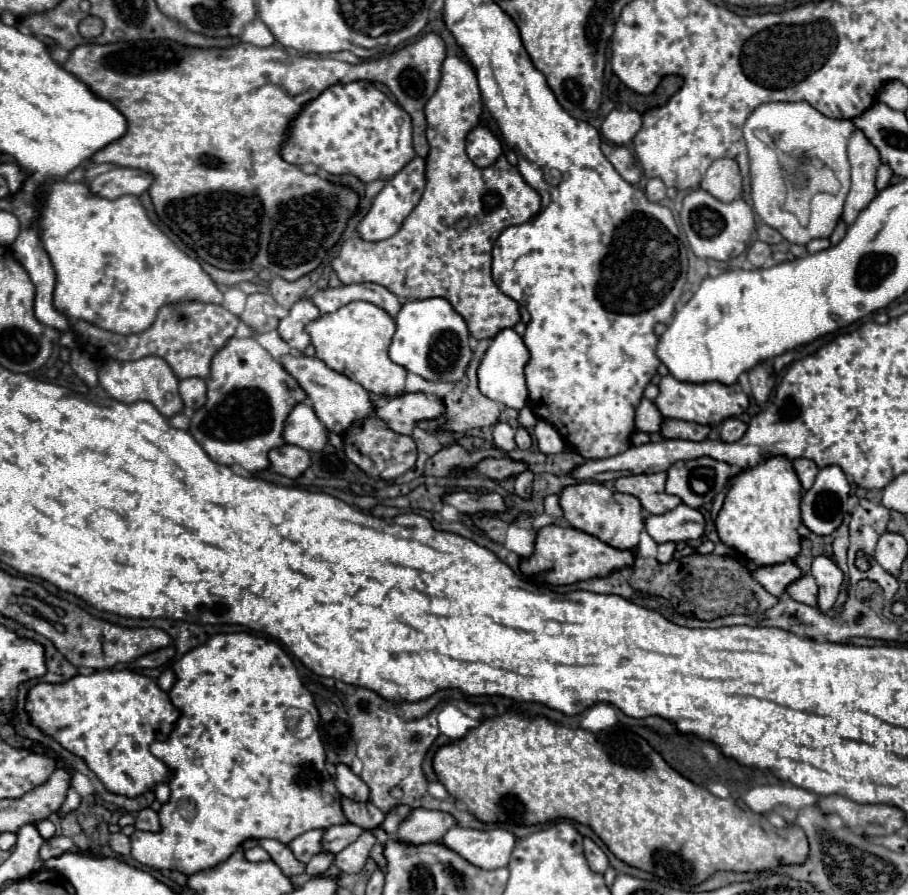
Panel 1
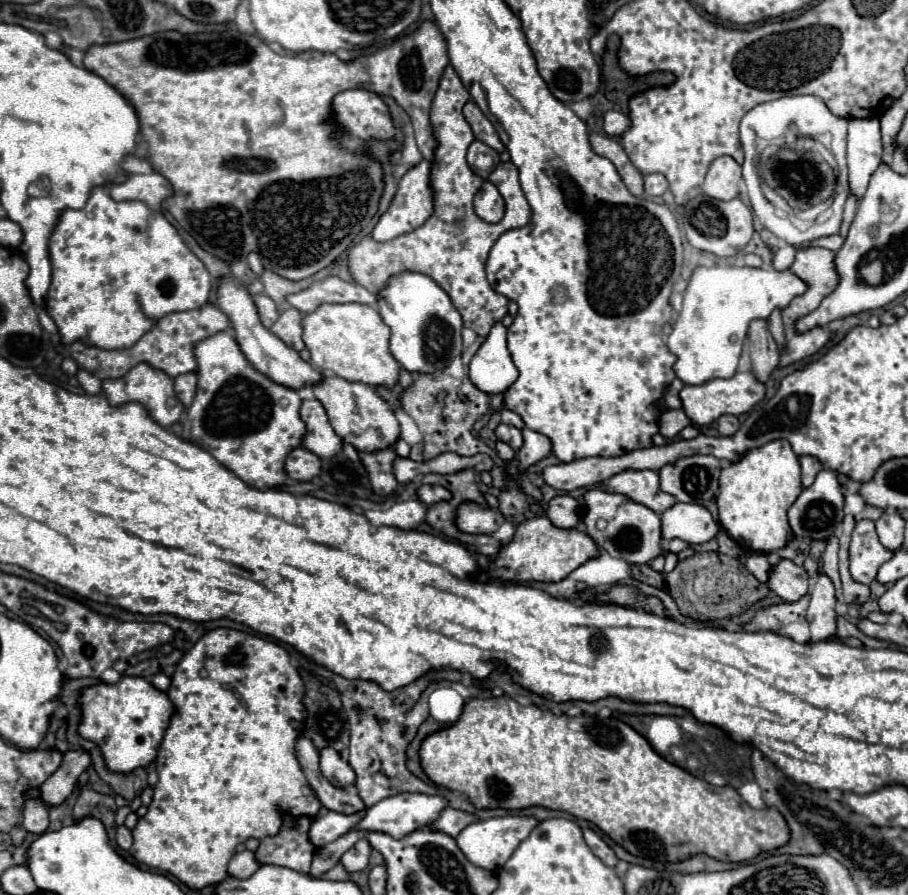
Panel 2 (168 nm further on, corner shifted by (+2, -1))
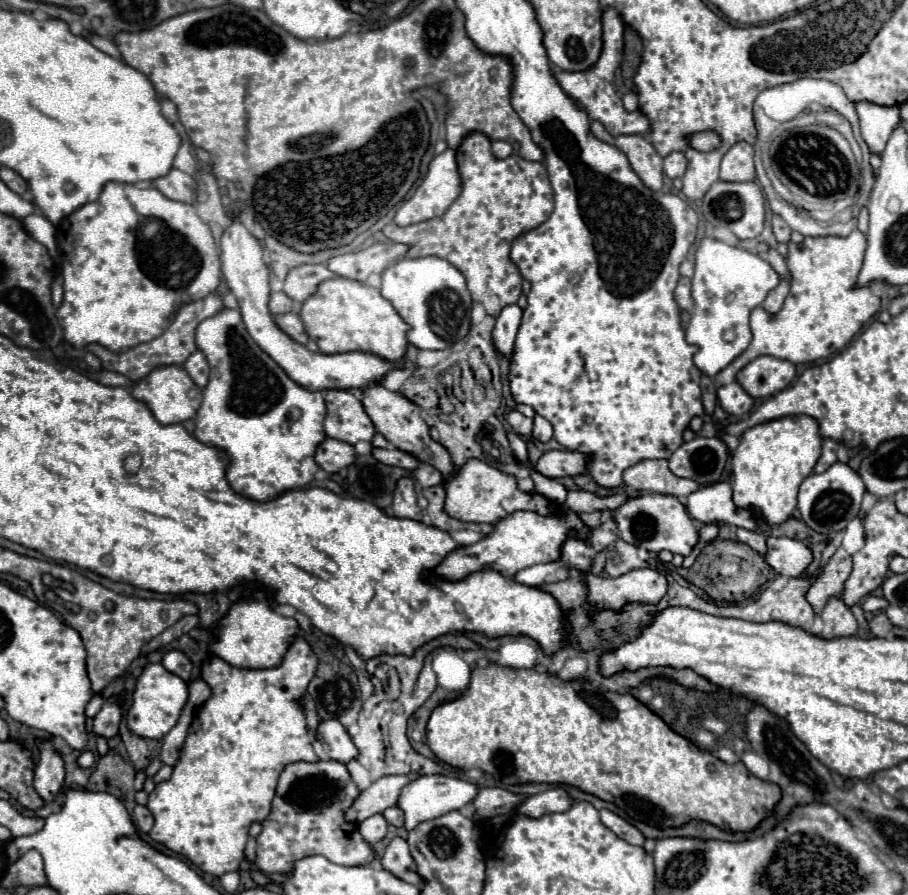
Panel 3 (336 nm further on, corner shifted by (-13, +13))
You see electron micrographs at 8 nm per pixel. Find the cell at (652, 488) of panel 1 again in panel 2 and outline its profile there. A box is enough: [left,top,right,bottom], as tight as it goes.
[607,470,677,514]

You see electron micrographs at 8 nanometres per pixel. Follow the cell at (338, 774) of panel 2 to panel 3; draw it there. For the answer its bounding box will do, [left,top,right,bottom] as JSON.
[316,720,356,764]

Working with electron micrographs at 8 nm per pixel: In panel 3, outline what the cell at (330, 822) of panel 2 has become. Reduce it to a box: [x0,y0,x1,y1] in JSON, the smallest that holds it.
[346,772,422,824]

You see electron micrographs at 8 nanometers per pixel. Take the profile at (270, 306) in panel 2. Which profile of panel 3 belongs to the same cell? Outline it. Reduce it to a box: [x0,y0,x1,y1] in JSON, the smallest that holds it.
[268,292,294,314]

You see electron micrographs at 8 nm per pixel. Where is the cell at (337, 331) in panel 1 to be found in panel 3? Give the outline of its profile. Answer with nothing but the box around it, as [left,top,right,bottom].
[298,278,408,360]

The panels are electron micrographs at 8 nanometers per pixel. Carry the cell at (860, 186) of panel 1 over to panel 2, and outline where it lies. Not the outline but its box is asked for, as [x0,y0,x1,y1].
[847,118,883,200]

